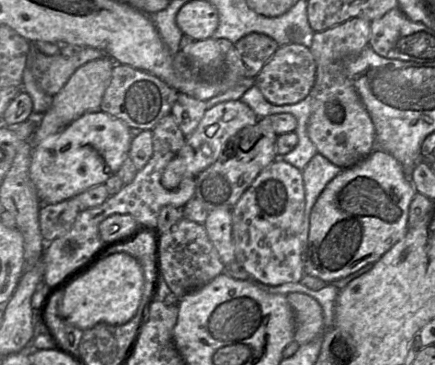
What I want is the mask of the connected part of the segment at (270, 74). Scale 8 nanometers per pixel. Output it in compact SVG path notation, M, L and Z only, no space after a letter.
M302 44L280 46L256 76L256 86L274 105L290 105L305 99L316 81L317 65L309 47Z

